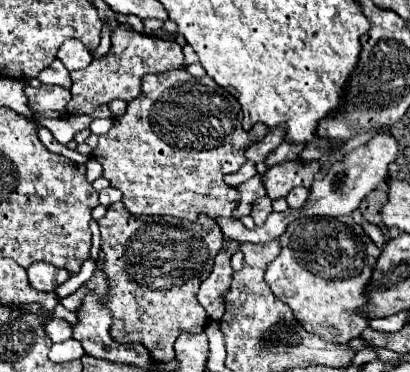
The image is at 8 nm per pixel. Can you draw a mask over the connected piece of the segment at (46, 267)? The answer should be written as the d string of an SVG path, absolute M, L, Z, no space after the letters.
M36 262L26 272L28 272L30 286L40 292L52 292L56 286L60 286L62 282L66 282L70 278L68 272L64 272L62 268L56 268L48 262Z

